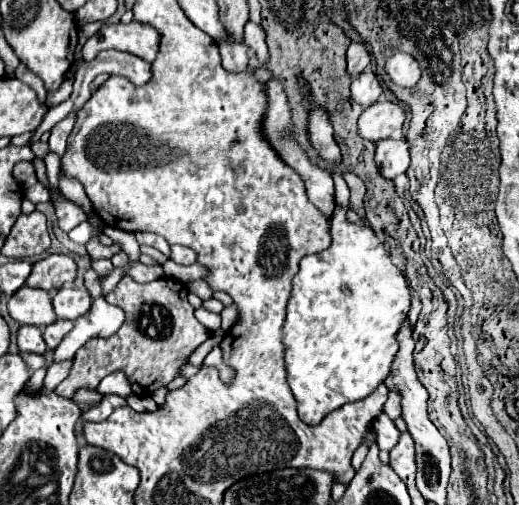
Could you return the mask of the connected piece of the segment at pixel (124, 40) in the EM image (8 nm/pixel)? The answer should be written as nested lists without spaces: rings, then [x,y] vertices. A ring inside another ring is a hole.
[[[105,22],[101,30],[91,36],[83,46],[83,58],[91,60],[105,48],[119,48],[121,52],[135,54],[147,62],[153,62],[157,56],[159,34],[155,28],[139,22],[129,24],[109,24]]]

